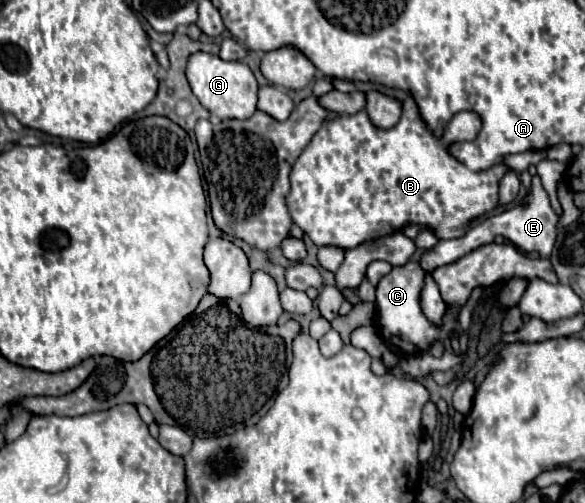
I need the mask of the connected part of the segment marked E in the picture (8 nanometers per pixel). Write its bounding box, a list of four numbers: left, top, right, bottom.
[421,176,559,272]

